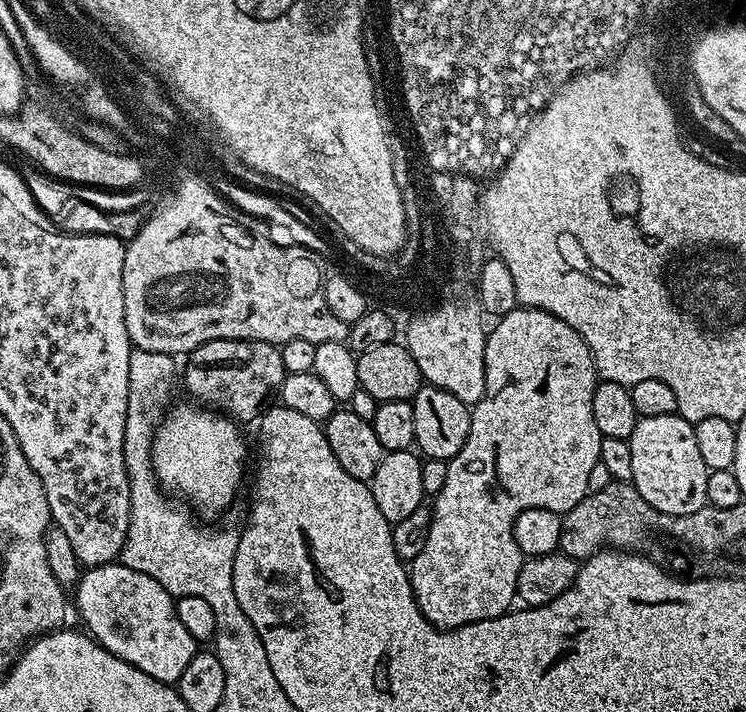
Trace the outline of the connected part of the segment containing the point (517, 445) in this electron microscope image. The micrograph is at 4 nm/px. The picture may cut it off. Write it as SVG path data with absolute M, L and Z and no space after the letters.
M517 306L513 312L499 317L493 324L496 325L493 328L491 325L490 331L487 333L488 341L484 347L484 397L477 404L471 405L470 434L466 438L462 450L458 450L454 459L448 461L446 486L442 486L442 490L436 495L434 503L431 505L432 521L430 530L426 534L426 546L422 546L422 554L418 554L418 558L414 558L410 562L412 589L417 602L420 603L422 614L434 627L441 630L461 628L474 622L492 620L495 616L504 615L513 607L514 601L517 599L516 583L522 563L522 553L512 533L518 514L531 508L545 508L561 514L569 512L574 506L578 506L578 502L582 502L585 496L589 495L590 470L594 470L594 466L600 463L602 437L598 426L594 423L594 406L592 405L594 390L598 383L596 363L586 342L578 334L578 330L566 326L566 322L562 322L562 318L554 318L554 314L523 306Z

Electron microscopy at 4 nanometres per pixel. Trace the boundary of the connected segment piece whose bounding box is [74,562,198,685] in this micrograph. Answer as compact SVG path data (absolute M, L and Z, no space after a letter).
M119 562L103 564L97 568L87 569L81 575L79 584L74 589L74 608L80 611L84 619L83 627L87 629L93 640L101 644L106 651L122 658L122 662L130 662L142 674L150 674L150 678L158 678L158 682L175 685L180 679L182 670L190 658L198 651L198 642L190 634L186 634L186 626L174 622L174 612L171 607L152 608L152 592L154 585L151 576L142 574L138 570L130 570L130 566Z

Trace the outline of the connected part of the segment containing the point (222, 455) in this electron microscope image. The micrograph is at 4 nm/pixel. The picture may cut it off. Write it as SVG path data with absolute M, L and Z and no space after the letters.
M192 404L169 407L162 422L156 425L156 435L152 437L152 469L165 493L181 492L201 517L216 516L231 506L244 480L248 448L237 421L219 411Z

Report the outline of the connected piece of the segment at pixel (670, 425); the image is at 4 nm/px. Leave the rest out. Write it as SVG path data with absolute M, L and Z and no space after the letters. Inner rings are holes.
M646 416L636 421L636 429L628 439L630 459L634 465L631 484L654 506L666 514L694 514L708 504L706 478L709 470L698 450L696 430L689 420L675 416Z

